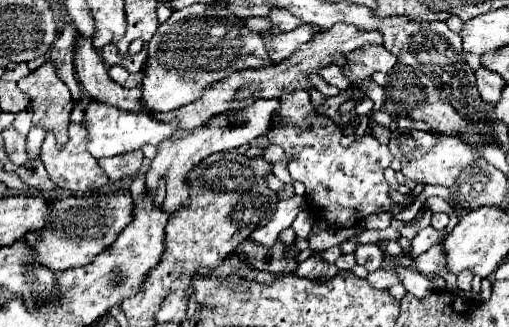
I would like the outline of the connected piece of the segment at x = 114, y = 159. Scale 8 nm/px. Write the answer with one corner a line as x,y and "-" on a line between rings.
133,150
131,154
121,154
121,156
111,156
111,158
99,158
99,166
105,170
109,180
119,180
125,176
133,176
141,162
143,162
143,152

